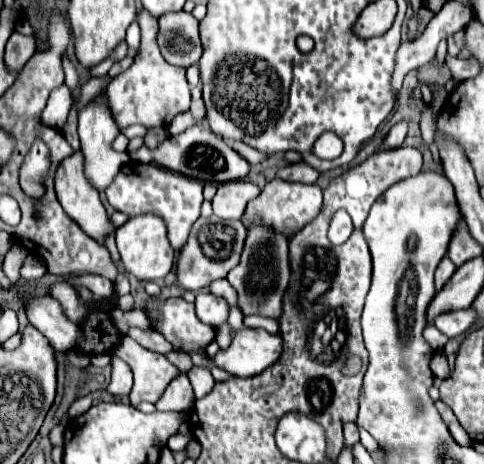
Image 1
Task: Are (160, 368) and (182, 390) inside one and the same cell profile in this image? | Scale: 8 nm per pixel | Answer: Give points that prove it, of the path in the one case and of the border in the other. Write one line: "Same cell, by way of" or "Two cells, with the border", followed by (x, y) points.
Two cells, with the border (155, 404), (164, 394), (165, 388), (176, 377), (179, 377), (181, 373)

